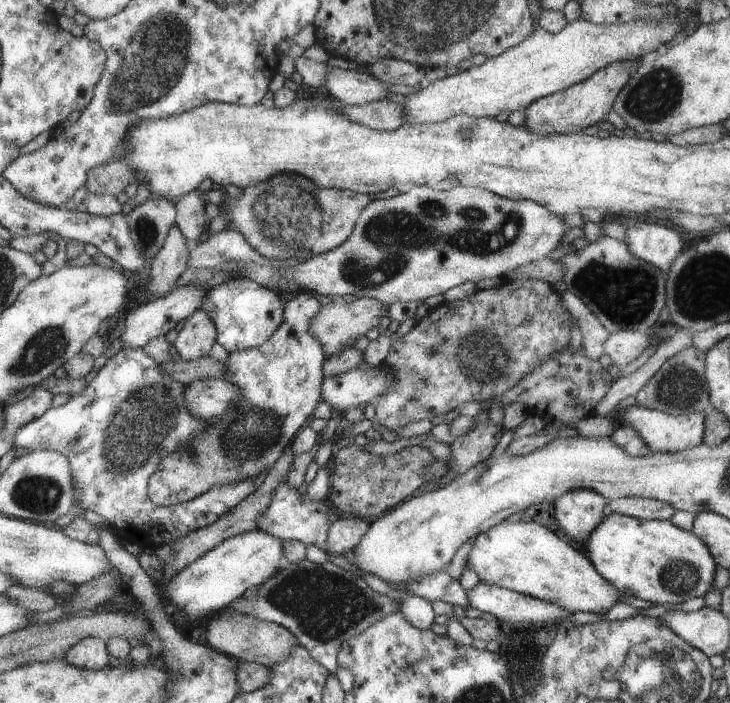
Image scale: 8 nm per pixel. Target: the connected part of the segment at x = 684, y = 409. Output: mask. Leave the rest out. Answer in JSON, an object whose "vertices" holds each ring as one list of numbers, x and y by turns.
{"vertices":[[689,347,667,358,653,376,634,394,635,404,665,414,702,413,710,409,709,386,705,375,705,352]]}

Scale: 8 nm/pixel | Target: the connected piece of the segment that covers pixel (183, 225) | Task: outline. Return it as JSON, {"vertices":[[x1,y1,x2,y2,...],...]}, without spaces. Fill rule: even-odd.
{"vertices":[[196,189,191,190,182,197,174,201,176,210,174,225,179,228,191,244,199,241,199,236,205,234,205,212,203,212,203,202]]}

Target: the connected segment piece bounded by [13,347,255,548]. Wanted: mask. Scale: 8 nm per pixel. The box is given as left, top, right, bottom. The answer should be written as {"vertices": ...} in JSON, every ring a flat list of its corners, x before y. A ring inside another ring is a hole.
{"vertices":[[142,347,123,348,97,370,95,378,86,384,81,394,71,397,62,406,49,407,41,416,17,428,17,432,13,434,13,446,29,450,29,453,43,449,66,455,70,459,73,471,72,497,75,498,75,494,79,494,79,502,85,506,85,511,89,512,91,517,108,524,114,535,128,546,136,546,141,536,143,546,152,544,153,548,181,541,194,530,213,525,239,502,243,502,255,492,252,477,223,486,211,486,195,500,182,502,174,508,155,506,147,498,146,486,149,478,163,458,171,454,177,448,177,444,191,444,191,436,205,428,206,422,201,418,195,418,186,406,185,394,186,386,162,371]]}

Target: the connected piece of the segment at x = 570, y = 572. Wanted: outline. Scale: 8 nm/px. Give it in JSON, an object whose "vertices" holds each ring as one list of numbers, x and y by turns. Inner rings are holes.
{"vertices":[[501,521,485,533,478,534,469,550,466,566,475,570,480,582,503,587,519,594,555,604,569,614,607,612,621,600,630,602,622,592,595,572,589,560,555,536,549,528,535,522]]}

